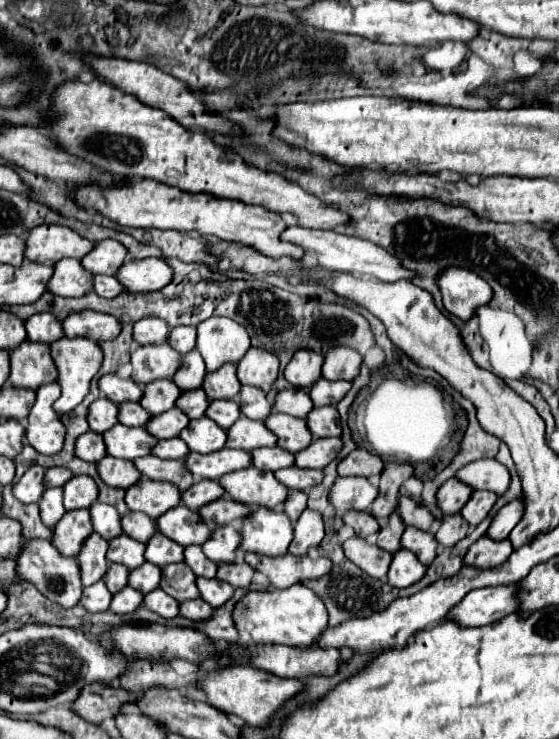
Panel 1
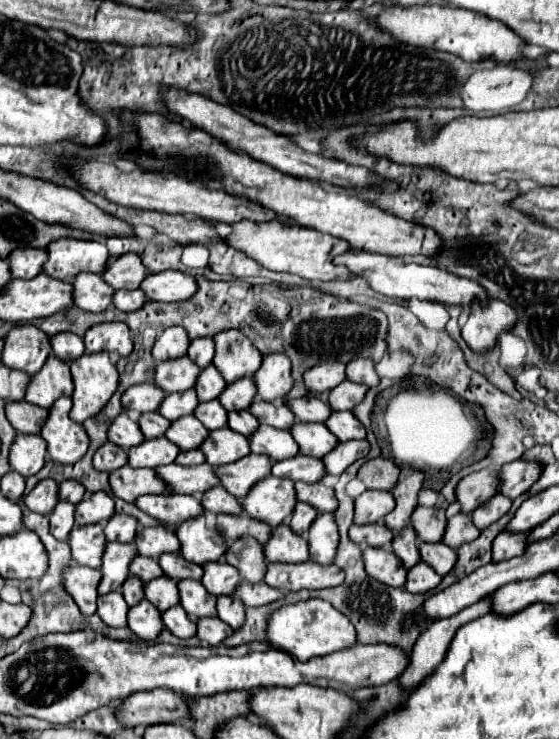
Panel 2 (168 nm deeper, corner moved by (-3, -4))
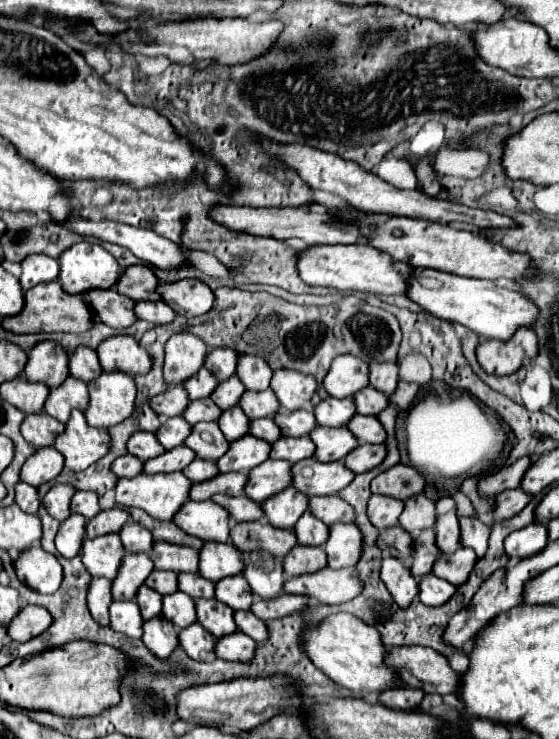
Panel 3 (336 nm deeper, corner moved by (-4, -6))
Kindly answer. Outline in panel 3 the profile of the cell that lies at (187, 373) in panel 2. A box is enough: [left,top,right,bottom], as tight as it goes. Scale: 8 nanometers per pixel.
[184,367,218,401]

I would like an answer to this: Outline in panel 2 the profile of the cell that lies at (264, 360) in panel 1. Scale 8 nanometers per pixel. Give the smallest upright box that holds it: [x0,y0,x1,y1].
[253,353,293,401]

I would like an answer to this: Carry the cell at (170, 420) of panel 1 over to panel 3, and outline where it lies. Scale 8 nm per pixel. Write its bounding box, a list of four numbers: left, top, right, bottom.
[186,423,230,461]

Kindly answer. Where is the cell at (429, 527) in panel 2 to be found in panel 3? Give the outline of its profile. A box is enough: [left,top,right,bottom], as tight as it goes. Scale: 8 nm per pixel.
[434,511,460,553]

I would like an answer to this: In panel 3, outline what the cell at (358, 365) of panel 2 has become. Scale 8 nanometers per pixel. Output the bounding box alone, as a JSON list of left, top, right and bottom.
[370,363,398,395]

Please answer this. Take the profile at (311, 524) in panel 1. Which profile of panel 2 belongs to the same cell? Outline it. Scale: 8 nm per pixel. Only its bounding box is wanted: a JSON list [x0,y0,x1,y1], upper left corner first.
[309,513,339,565]

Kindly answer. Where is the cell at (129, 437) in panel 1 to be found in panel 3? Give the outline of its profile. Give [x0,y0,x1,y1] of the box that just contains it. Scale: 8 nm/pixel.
[144,445,196,473]

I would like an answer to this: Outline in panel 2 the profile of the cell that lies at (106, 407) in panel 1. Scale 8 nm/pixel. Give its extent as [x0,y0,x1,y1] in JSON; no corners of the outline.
[107,411,145,449]

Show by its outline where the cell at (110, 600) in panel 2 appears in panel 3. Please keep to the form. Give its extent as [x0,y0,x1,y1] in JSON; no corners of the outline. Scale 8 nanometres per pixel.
[110,603,144,639]

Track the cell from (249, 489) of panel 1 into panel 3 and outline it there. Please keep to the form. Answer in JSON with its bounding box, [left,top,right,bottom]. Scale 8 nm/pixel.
[262,487,308,529]

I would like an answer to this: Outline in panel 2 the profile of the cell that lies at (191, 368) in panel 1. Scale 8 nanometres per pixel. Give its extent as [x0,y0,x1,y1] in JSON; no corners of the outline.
[195,365,227,401]

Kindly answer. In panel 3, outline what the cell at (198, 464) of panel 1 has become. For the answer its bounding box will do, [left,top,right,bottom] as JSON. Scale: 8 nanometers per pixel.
[246,459,292,503]

